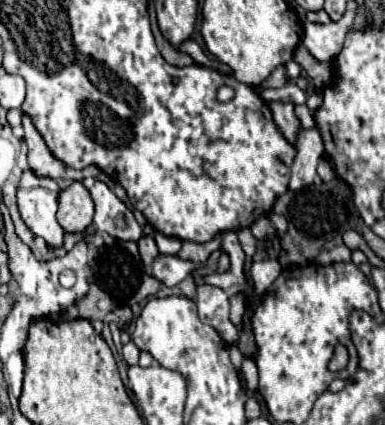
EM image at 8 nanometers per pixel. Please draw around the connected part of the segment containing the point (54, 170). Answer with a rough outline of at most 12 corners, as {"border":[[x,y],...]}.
{"border":[[28,115],[22,119],[28,163],[36,175],[80,181],[100,169],[72,169],[60,163]]}

